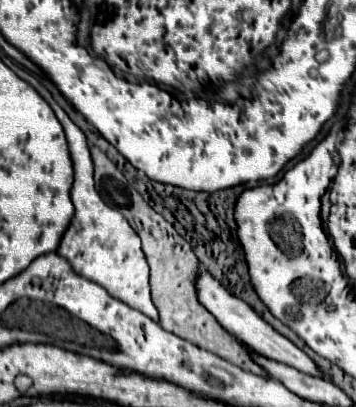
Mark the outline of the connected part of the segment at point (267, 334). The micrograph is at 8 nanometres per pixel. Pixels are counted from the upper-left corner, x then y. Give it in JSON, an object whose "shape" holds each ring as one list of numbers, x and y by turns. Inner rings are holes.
{"shape":[[205,269,199,271,199,275,195,279,195,289,197,289,199,303,217,319,217,323,223,329,227,329,231,335,235,335,241,343,245,343,247,347,253,347,253,351,257,351,259,355,265,355,267,359,297,367,299,371,305,371,305,373,311,373,317,377,323,377,321,371,317,371,317,365,299,347,295,347,287,337,283,337,269,323,265,323,245,301,231,295,221,283,217,283,217,279,213,279,213,275,209,275,209,271,205,271]]}

